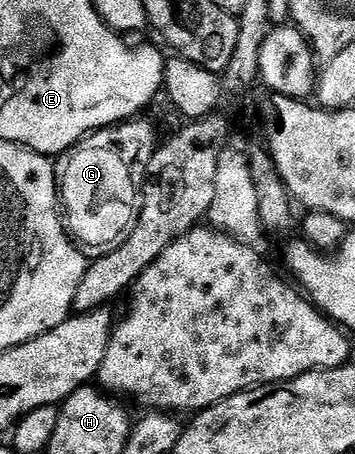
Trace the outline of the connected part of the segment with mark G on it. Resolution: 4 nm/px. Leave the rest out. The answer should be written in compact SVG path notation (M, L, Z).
M137 116L118 126L98 130L55 159L58 202L66 229L85 251L93 250L93 255L109 254L114 252L114 248L126 244L126 240L130 240L130 232L134 232L134 224L138 224L145 170L158 147L156 130L146 119Z

